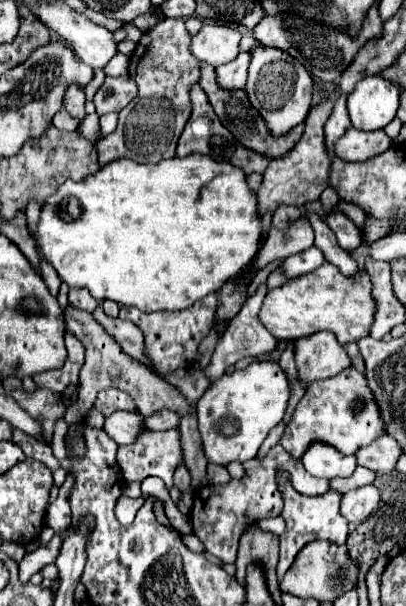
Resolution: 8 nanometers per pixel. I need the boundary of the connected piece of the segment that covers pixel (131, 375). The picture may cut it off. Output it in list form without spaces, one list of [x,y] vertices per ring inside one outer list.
[[[68,305],[64,311],[64,321],[66,321],[66,329],[72,335],[76,335],[86,347],[86,363],[80,371],[78,401],[66,411],[66,417],[64,417],[66,423],[82,421],[86,417],[86,413],[92,409],[96,393],[102,389],[108,389],[108,387],[118,387],[118,389],[126,391],[134,399],[138,411],[146,417],[160,411],[160,409],[170,409],[170,411],[176,411],[180,415],[190,415],[190,411],[196,409],[196,405],[190,403],[188,399],[184,399],[184,395],[180,395],[174,385],[166,383],[162,377],[158,377],[152,369],[142,365],[138,359],[126,355],[122,351],[122,347],[118,347],[118,343],[114,343],[114,339],[110,339],[110,335],[94,321],[94,317],[88,311],[82,311],[78,307]]]

